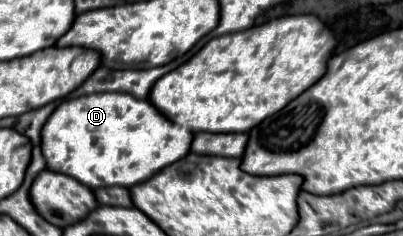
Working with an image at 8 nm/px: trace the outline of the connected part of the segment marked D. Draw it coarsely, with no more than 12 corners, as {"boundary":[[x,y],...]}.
{"boundary":[[122,92],[64,100],[42,130],[48,170],[130,188],[194,134]]}

